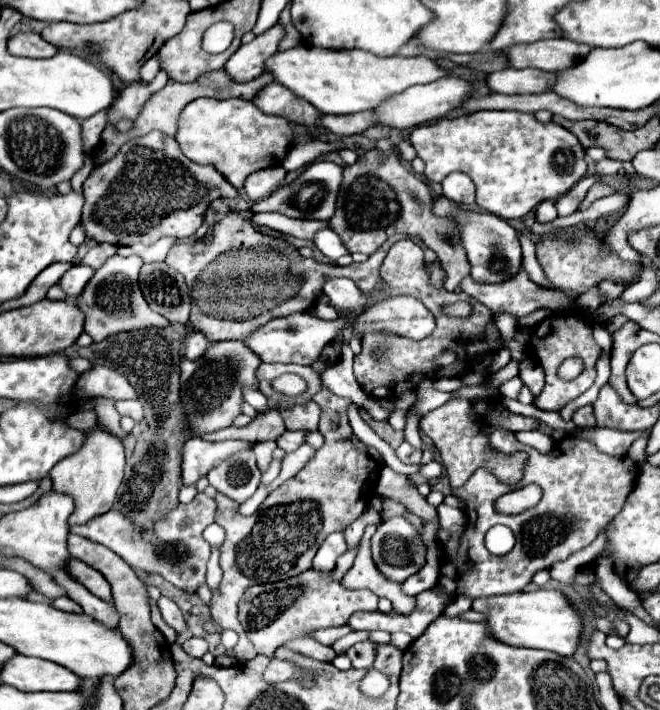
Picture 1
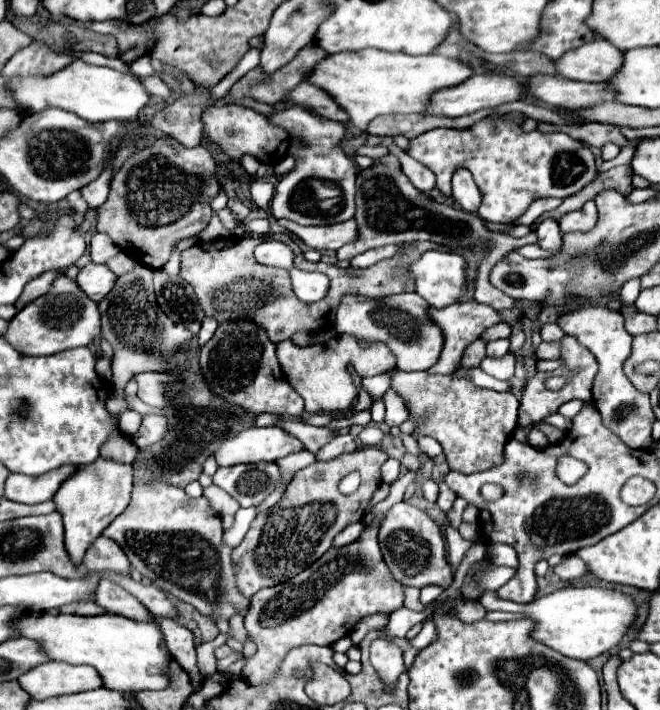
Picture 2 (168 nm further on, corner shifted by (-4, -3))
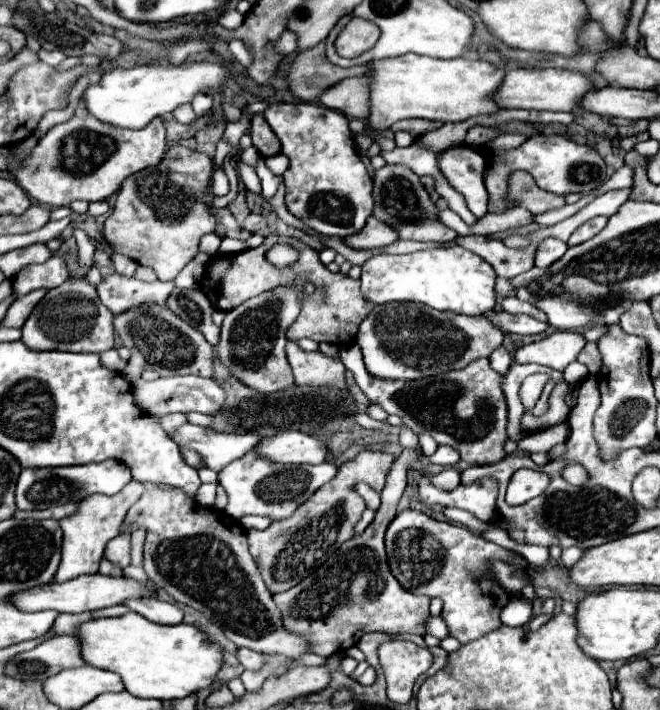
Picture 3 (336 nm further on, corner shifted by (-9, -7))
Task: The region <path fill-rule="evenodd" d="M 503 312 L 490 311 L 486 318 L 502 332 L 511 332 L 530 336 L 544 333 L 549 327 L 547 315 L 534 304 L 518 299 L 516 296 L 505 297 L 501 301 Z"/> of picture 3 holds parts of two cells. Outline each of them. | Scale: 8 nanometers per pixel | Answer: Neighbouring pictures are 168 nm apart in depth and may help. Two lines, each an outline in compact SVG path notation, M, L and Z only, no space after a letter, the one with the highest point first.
M516 296L505 297L501 301L503 312L512 314L523 314L539 319L540 322L547 322L547 315L534 304L518 299Z
M490 311L485 314L486 318L502 332L511 332L519 335L530 336L544 333L549 327L547 322L540 322L529 315L512 314L507 312Z

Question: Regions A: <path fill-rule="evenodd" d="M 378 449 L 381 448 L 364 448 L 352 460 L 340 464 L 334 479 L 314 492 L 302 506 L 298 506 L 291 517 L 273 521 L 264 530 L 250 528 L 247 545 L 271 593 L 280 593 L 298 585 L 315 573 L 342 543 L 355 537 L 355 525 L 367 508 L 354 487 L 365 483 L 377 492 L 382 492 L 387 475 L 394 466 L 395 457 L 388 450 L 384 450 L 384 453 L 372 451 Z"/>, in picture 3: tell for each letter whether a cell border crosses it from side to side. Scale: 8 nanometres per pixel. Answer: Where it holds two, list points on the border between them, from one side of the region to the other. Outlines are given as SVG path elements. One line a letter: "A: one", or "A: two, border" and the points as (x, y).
A: one

